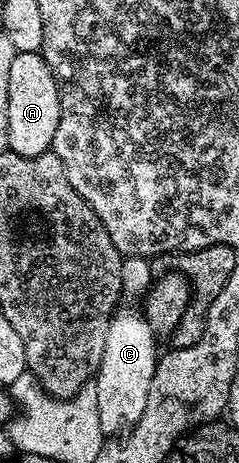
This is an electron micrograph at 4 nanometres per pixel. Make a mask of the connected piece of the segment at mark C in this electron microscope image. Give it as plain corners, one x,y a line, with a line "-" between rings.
119,307
112,313
109,331
105,331
105,351
101,355
99,372
93,378
103,434
122,434
130,430
137,419
141,419
141,411
145,411
145,402
149,399
149,383
153,383
155,374
155,341
157,335
152,332
146,317
138,308

